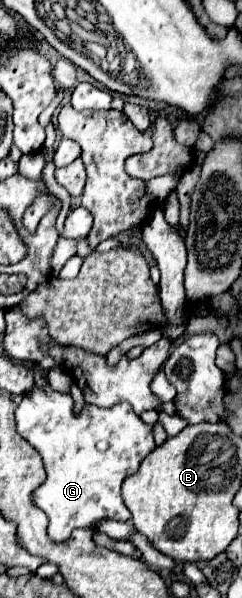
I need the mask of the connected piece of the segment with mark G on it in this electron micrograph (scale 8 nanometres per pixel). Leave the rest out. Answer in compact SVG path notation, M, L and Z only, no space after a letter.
M48 384L42 388L32 388L24 394L22 402L16 408L16 424L18 434L26 438L26 442L42 456L48 478L42 482L42 488L36 488L32 494L34 506L48 514L48 536L54 542L66 542L74 528L94 528L100 520L130 520L130 510L122 502L120 486L126 476L134 474L140 462L156 448L152 426L142 422L138 414L134 414L128 402L118 402L110 408L98 408L86 404L78 414L74 412L74 400L66 392L56 392Z

